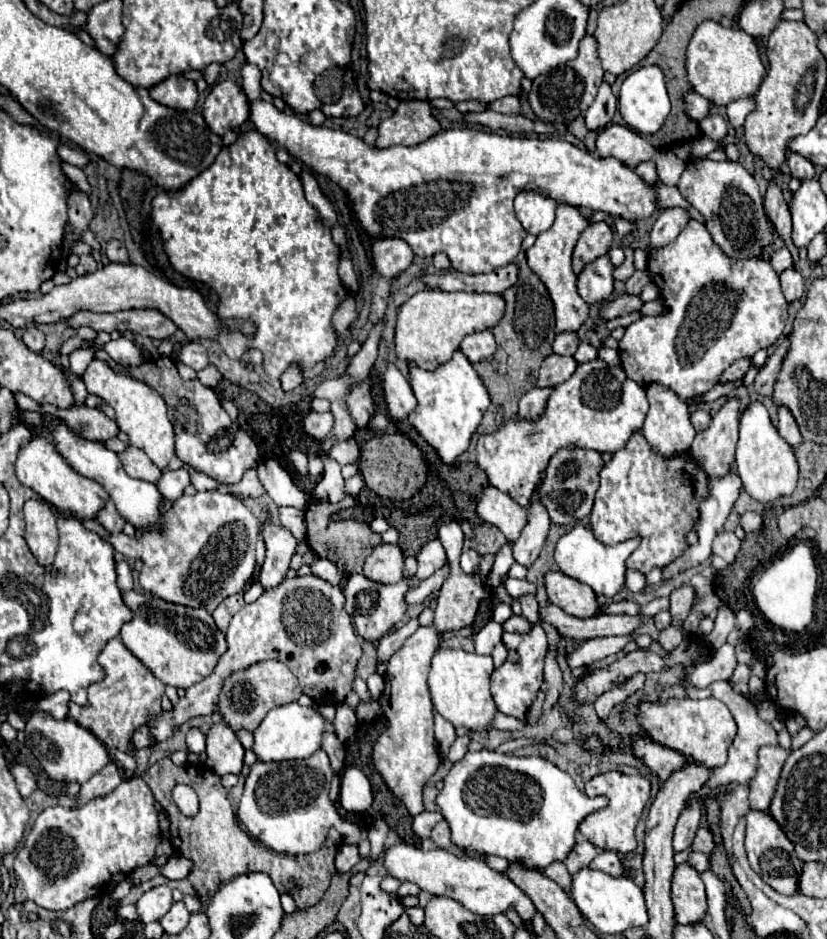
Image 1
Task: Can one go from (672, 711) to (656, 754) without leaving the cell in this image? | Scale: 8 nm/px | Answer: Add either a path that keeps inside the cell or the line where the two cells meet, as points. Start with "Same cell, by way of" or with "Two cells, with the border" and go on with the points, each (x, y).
Two cells, with the border (646, 736), (664, 747), (678, 751), (678, 753), (685, 755), (690, 761)

